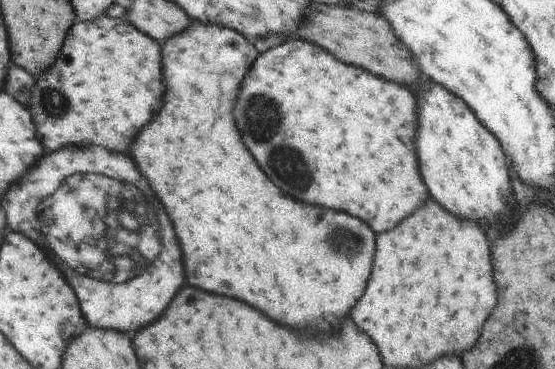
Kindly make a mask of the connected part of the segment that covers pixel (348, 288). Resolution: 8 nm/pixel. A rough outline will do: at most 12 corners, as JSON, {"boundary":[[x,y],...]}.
{"boundary":[[191,21],[131,148],[185,282],[340,328],[376,234],[285,196],[235,126],[259,52]]}

